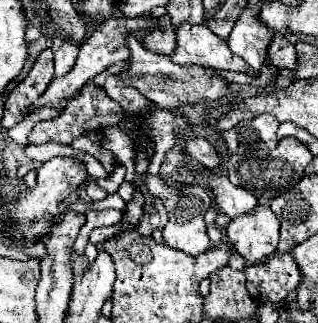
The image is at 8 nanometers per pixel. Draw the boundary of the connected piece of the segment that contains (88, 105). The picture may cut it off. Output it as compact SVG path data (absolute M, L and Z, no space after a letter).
M88 82L82 90L80 90L80 98L76 98L76 102L70 102L62 112L60 116L52 118L52 120L46 120L46 122L38 122L30 136L28 136L28 142L30 144L44 144L48 140L52 142L58 142L58 144L72 144L76 138L84 136L84 132L88 130L94 130L98 126L106 128L106 126L116 126L120 120L122 120L122 106L112 100L104 88Z

